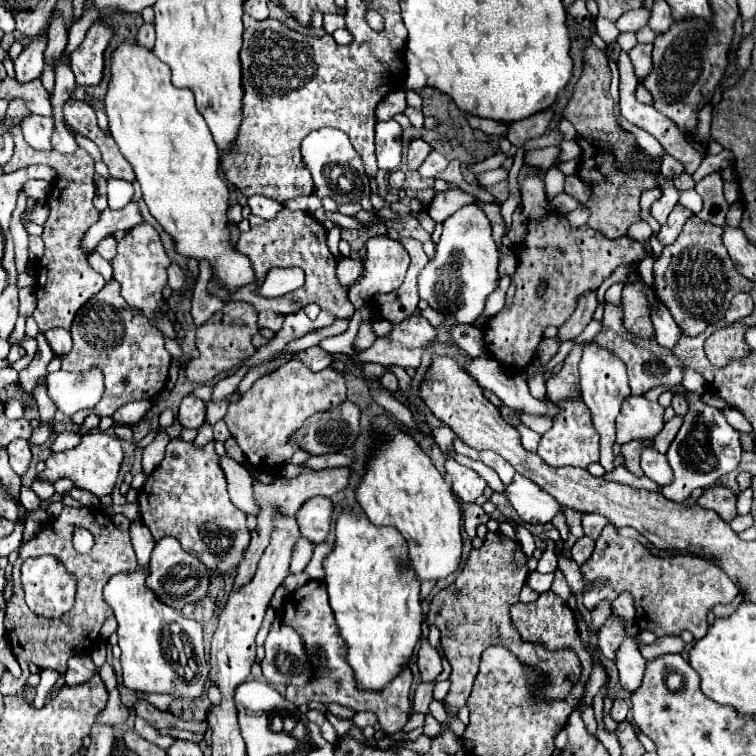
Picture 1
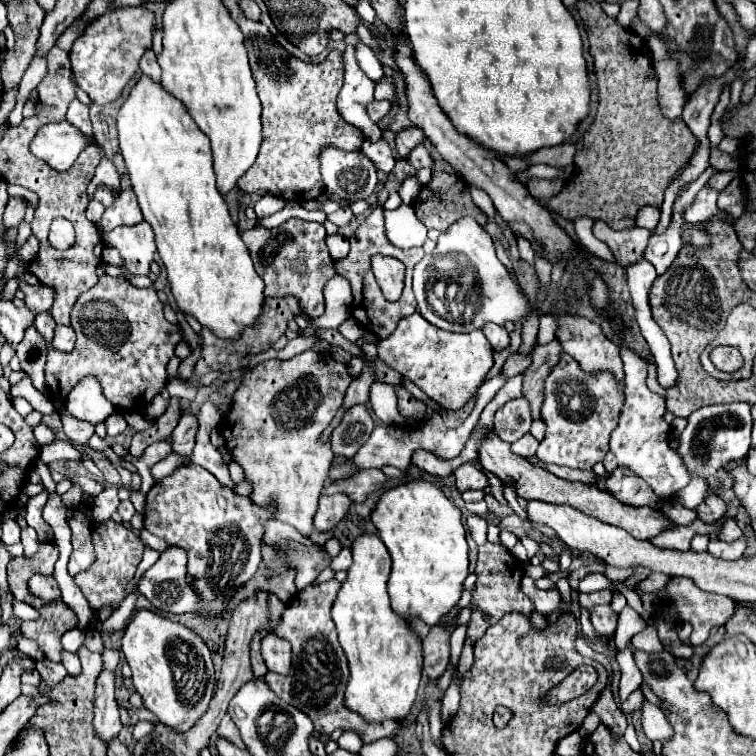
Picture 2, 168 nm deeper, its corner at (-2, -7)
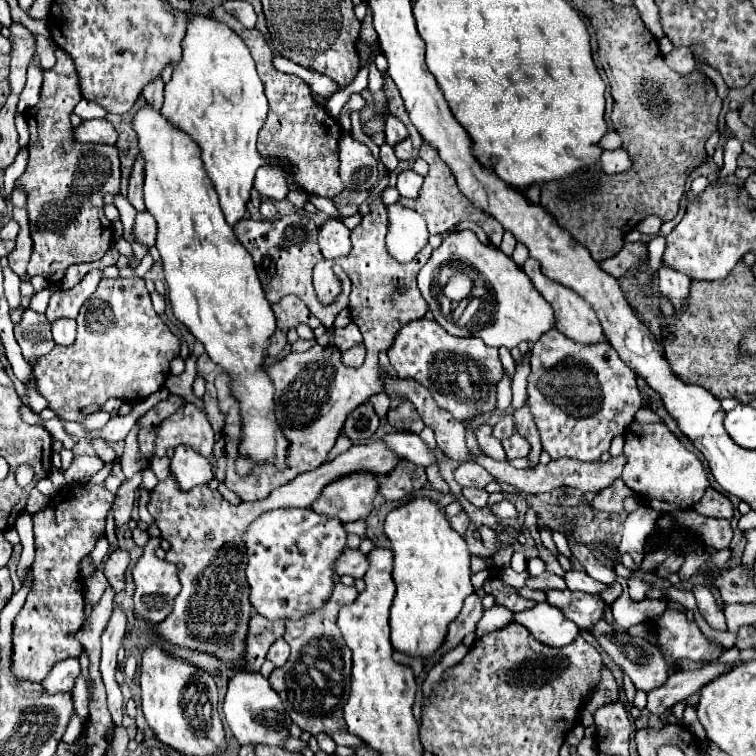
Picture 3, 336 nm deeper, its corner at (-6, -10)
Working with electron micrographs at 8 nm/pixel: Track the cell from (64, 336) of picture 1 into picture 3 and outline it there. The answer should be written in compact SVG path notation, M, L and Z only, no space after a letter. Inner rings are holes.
M56 319L52 323L52 335L56 345L72 345L76 339L76 321L74 319Z

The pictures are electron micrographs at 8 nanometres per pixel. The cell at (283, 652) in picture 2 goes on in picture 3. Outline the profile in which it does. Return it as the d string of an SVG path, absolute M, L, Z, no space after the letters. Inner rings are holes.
M278 639L278 641L270 647L270 651L268 651L268 659L270 659L276 667L282 667L282 665L286 663L288 655L290 655L290 647L288 647L288 643L286 643L284 639Z

